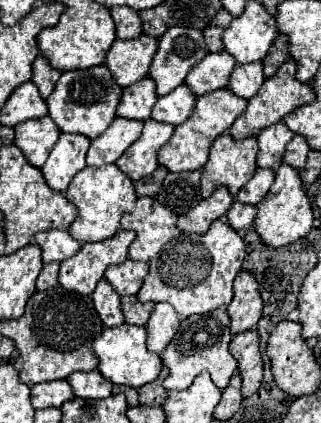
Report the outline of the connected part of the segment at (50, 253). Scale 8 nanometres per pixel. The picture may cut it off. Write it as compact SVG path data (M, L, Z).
M58 229L36 233L32 243L36 243L42 249L42 261L44 263L64 261L64 259L72 257L80 249L80 243L74 241L68 235L68 231L58 231Z

